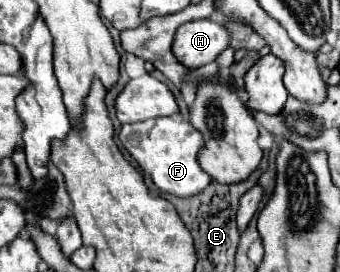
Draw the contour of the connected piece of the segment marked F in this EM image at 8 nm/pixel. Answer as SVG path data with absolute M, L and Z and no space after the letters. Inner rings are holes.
M171 117L149 119L141 123L123 125L121 129L121 143L139 163L139 167L151 175L153 183L171 195L177 197L193 197L199 195L209 183L213 181L201 167L199 167L199 151L203 149L205 141L203 135L189 123L189 121L173 121Z

